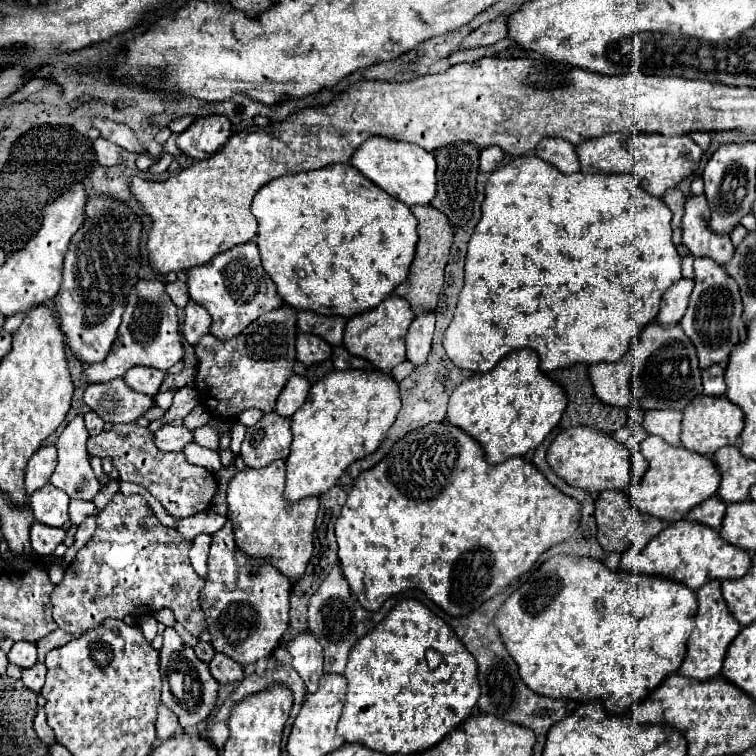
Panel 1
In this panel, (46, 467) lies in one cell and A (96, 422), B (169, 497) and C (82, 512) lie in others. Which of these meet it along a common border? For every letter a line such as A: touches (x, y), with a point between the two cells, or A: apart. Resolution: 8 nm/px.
A: apart
B: apart
C: apart

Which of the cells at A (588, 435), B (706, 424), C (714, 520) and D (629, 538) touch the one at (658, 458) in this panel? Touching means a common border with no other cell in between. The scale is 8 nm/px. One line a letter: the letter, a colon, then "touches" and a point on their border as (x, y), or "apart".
A: touches (627, 447)
B: touches (695, 451)
C: touches (699, 504)
D: touches (640, 511)

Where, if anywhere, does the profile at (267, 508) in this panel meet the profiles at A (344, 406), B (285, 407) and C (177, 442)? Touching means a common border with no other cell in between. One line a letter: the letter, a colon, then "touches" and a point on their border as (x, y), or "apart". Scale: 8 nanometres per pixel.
A: touches (284, 488)
B: apart
C: apart

